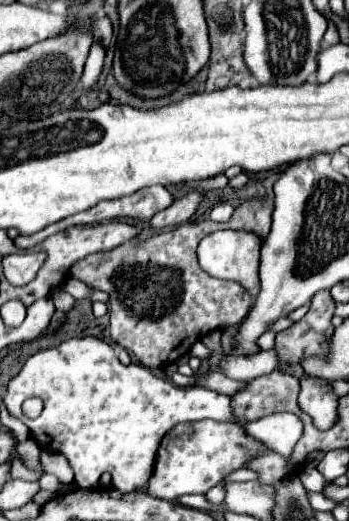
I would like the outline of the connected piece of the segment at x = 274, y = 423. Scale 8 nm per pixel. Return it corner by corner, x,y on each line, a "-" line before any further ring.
275,413
275,415
261,417
257,421
245,423
245,431
247,435
259,439
261,443
275,449
275,453
291,461
291,453
295,443
301,439
303,425
301,425
301,419
291,413

